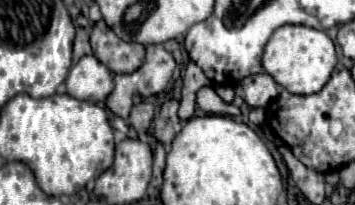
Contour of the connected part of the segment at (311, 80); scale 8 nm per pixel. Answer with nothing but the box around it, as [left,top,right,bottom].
[262,24,336,94]

